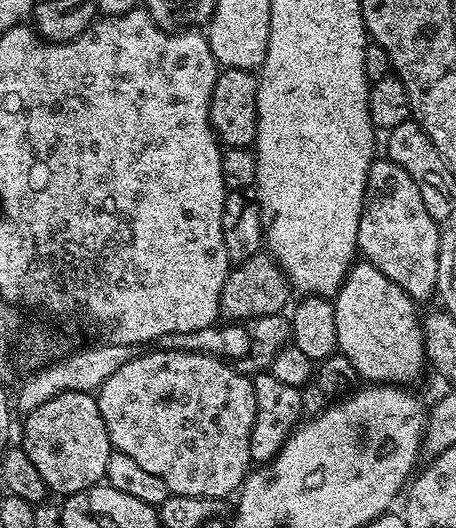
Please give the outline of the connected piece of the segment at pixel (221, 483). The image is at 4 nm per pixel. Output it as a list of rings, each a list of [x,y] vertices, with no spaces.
[[[158,350],[144,351],[143,355],[125,362],[99,387],[97,393],[101,418],[105,418],[105,430],[111,439],[112,449],[121,454],[129,454],[141,470],[149,470],[161,482],[165,482],[168,493],[177,496],[204,496],[210,500],[222,501],[223,496],[238,493],[244,480],[247,479],[249,469],[253,461],[249,454],[249,434],[253,430],[255,421],[255,386],[250,375],[244,374],[238,368],[232,366],[228,361],[219,356],[208,356],[206,352],[188,352],[176,350],[173,352],[160,352]]]

